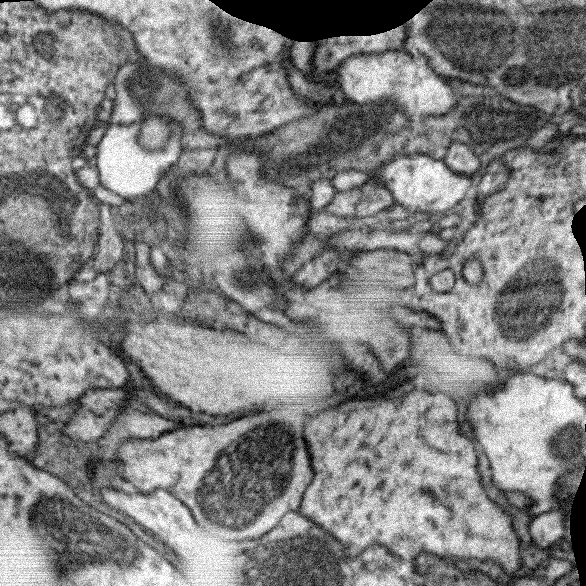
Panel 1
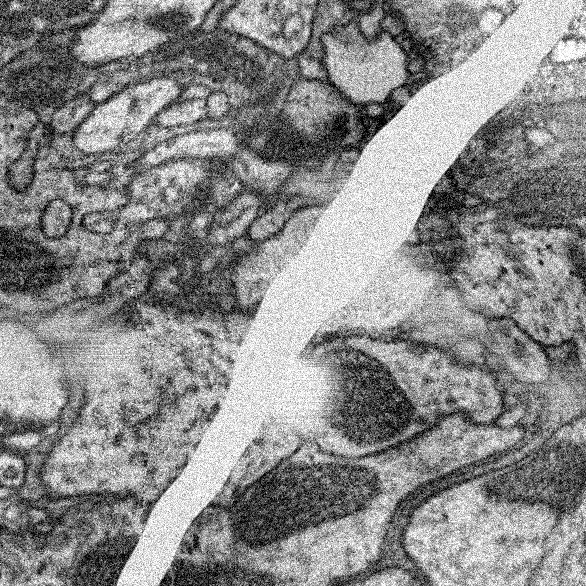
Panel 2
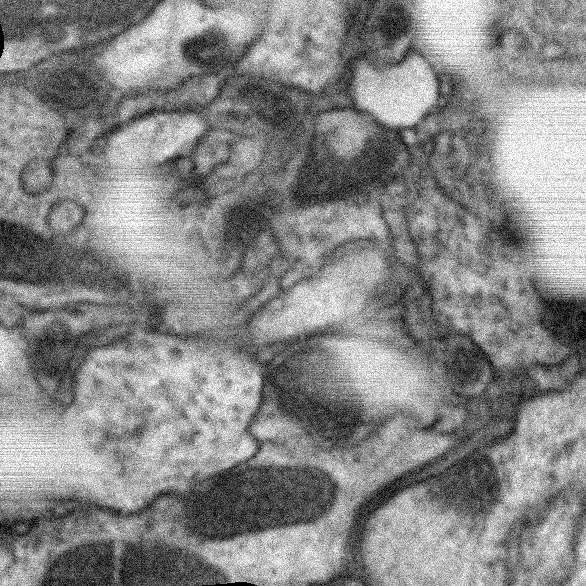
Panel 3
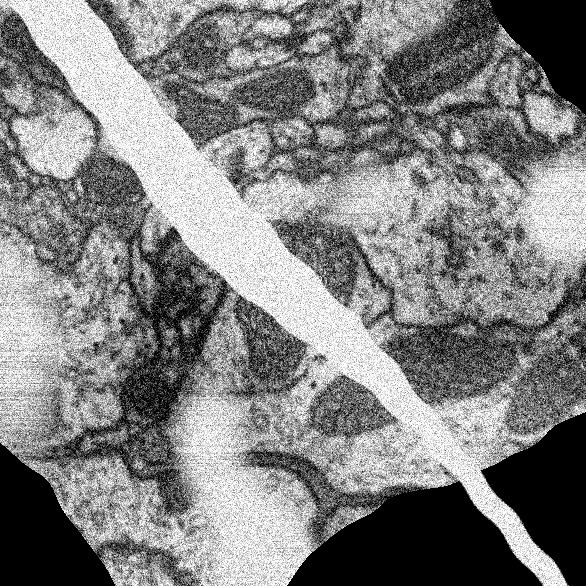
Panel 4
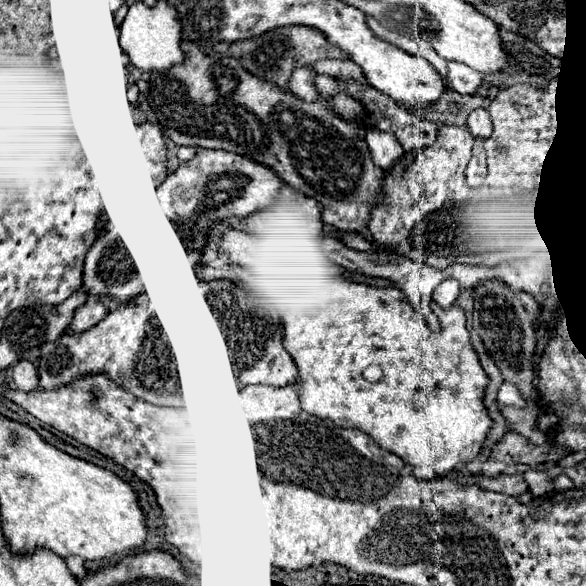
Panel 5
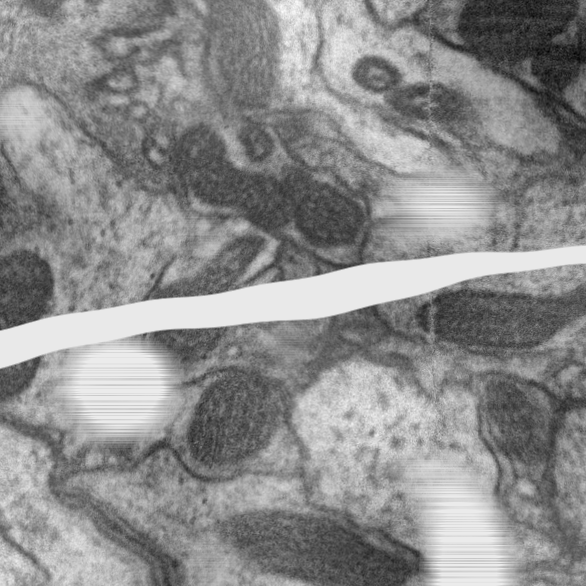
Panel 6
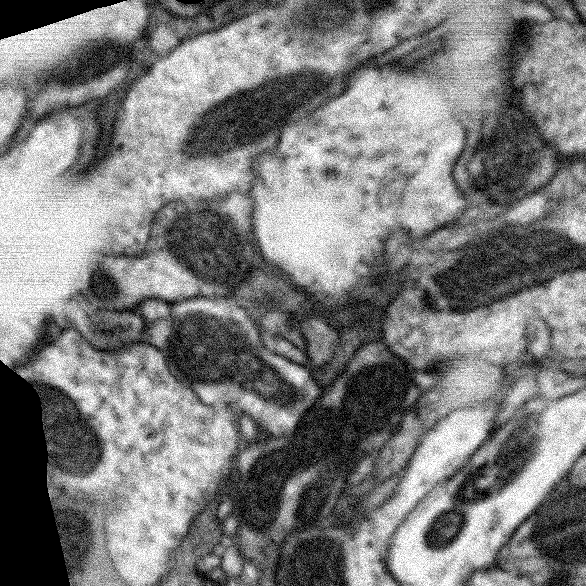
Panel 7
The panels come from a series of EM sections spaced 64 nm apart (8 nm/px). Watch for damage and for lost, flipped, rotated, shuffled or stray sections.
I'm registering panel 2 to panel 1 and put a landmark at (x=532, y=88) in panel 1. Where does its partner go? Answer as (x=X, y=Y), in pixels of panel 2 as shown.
(x=5, y=37)

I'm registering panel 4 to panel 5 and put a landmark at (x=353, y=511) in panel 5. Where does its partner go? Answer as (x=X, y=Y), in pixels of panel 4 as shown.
(x=490, y=395)

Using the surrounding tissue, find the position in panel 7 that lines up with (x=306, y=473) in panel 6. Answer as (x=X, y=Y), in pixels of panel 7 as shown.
(x=254, y=184)

